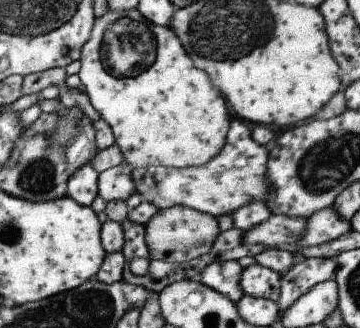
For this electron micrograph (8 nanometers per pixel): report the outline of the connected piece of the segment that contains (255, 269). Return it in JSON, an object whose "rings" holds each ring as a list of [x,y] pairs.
{"rings":[[[255,264],[243,268],[242,286],[245,295],[276,302],[280,294],[281,275],[271,268]]]}

